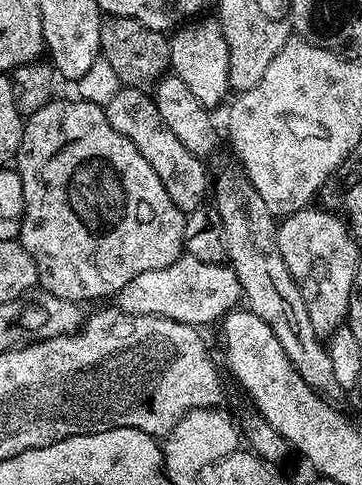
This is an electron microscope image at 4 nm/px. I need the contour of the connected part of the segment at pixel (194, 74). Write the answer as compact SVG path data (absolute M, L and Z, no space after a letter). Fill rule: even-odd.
M194 18L183 23L169 37L170 68L173 75L179 76L188 85L188 90L196 94L203 106L214 110L222 99L227 99L226 92L231 91L228 78L228 42L224 42L224 34L217 19L202 19L206 18Z

